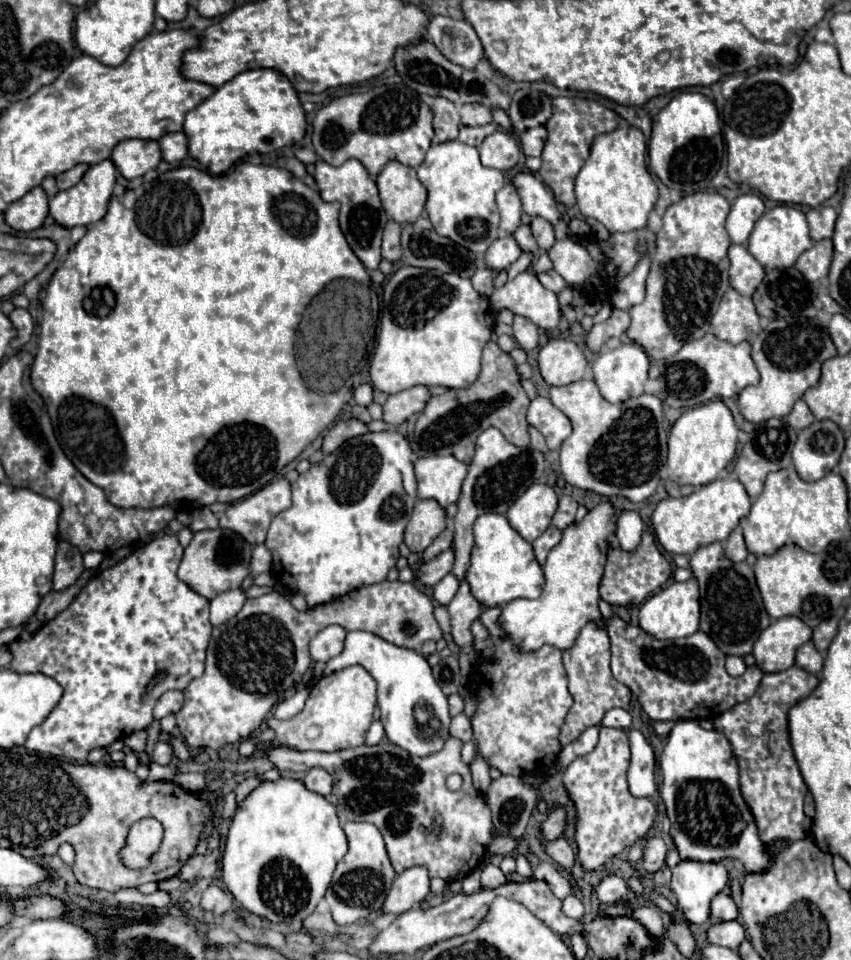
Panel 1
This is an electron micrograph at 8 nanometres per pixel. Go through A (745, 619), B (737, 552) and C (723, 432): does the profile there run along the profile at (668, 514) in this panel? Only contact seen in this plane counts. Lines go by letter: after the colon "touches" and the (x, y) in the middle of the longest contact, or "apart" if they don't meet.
A: touches (705, 545)
B: touches (729, 533)
C: touches (707, 483)

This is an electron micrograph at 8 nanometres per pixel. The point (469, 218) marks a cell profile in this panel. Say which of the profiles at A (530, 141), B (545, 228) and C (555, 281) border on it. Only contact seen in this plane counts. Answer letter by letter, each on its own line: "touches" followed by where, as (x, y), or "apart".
A: apart
B: apart
C: apart

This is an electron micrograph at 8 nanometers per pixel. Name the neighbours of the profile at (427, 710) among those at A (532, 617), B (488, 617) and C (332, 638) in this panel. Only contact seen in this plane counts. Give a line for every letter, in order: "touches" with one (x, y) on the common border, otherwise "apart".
A: apart
B: apart
C: touches (341, 651)

